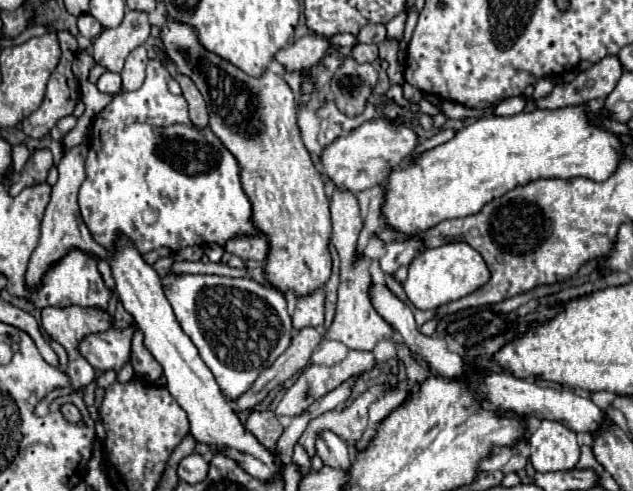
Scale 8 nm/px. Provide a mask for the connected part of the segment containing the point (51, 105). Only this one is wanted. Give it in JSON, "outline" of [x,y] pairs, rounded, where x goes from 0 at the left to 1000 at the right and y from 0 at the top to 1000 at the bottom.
{"outline":[[[92,61],[92,81],[95,81],[95,98],[98,98],[98,122],[95,122],[92,138],[82,147],[82,155],[79,155],[79,163],[76,163],[76,179],[73,179],[70,208],[63,212],[63,220],[60,220],[57,228],[51,228],[44,240],[35,244],[38,273],[47,277],[47,281],[66,281],[66,277],[73,277],[73,273],[82,265],[82,257],[85,257],[95,240],[114,232],[114,224],[117,224],[117,216],[120,216],[120,208],[123,208],[123,196],[126,196],[123,163],[120,163],[120,155],[114,151],[114,122],[117,122],[117,110],[120,110],[120,102],[123,102],[120,77],[117,77],[111,65],[104,65],[104,61]]]}

